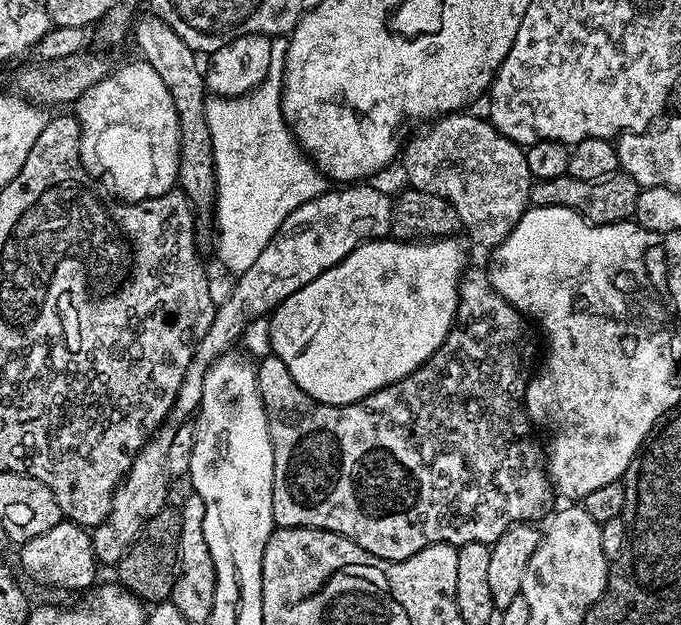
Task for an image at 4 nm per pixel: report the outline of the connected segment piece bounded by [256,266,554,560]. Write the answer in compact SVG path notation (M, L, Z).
M469 267L460 281L460 305L456 311L456 322L446 342L433 354L428 363L420 365L412 375L370 394L365 400L353 404L323 404L310 394L306 394L290 378L282 358L265 356L256 364L258 390L262 394L264 409L268 415L268 429L274 446L274 490L272 491L272 522L276 528L321 528L339 536L345 536L362 550L374 554L383 560L405 560L418 550L431 544L479 544L492 545L510 526L539 521L544 511L553 507L554 489L548 479L546 464L543 459L524 460L524 332L520 329L522 317L520 311L506 298L494 290L488 280L488 273L483 267Z

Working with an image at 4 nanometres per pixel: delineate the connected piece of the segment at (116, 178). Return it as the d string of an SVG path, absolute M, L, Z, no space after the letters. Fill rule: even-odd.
M143 62L137 64L124 64L120 69L109 71L102 82L90 86L86 94L82 94L74 105L74 115L80 122L80 161L84 163L84 169L90 175L99 178L119 199L125 202L135 202L137 200L149 200L158 198L162 194L173 191L177 187L180 174L180 127L178 126L178 114L174 110L174 98L170 98L170 90L166 90L166 82L158 78L154 66Z

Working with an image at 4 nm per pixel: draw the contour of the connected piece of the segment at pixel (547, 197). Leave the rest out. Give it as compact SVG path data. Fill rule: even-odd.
M619 170L597 180L583 180L567 175L535 181L530 190L528 203L538 208L542 206L569 208L590 224L616 224L620 220L632 220L635 217L640 190L641 186L638 182L634 182L634 178Z

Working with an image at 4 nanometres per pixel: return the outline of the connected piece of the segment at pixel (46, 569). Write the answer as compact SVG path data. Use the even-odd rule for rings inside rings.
M61 519L60 524L46 530L46 534L38 534L38 538L30 538L25 544L19 545L18 552L21 566L44 584L76 592L79 588L91 589L97 583L98 561L92 549L89 529L81 524L73 524L71 520Z

